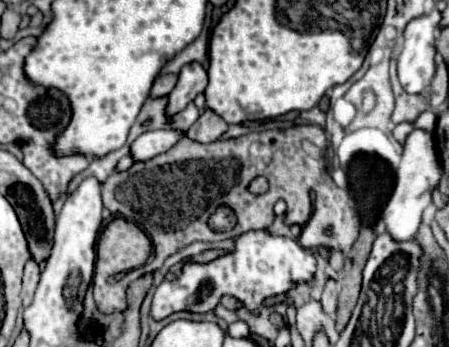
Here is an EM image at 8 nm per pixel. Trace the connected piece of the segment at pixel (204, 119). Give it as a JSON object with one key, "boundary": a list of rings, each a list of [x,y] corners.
{"boundary":[[[205,109],[203,115],[191,125],[191,129],[185,135],[199,143],[211,143],[217,141],[225,131],[227,131],[227,123],[211,109]]]}

